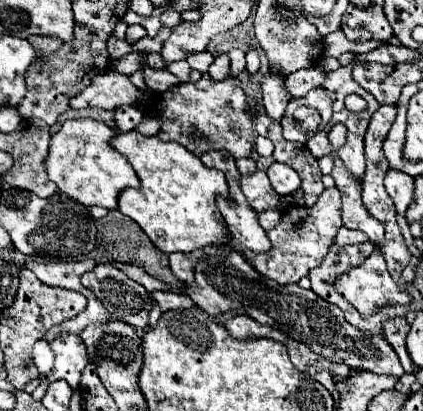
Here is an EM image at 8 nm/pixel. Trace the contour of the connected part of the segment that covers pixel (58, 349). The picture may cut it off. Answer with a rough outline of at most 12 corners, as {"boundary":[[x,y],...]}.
{"boundary":[[60,333],[52,341],[56,353],[48,381],[66,379],[78,389],[88,365],[78,335]]}

